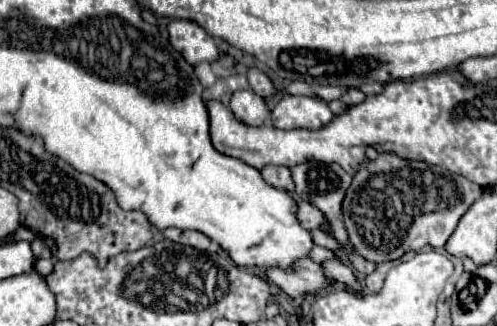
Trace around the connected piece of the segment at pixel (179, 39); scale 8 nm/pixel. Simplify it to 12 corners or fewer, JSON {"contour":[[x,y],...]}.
{"contour":[[187,19],[169,23],[171,45],[195,67],[219,59],[209,33]]}

